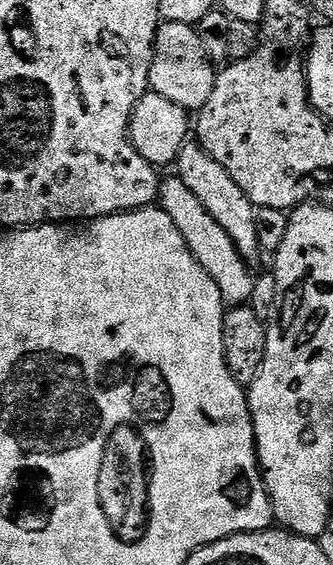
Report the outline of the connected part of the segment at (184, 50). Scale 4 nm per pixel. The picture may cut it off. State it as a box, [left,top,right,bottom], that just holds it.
[148,22,218,113]

